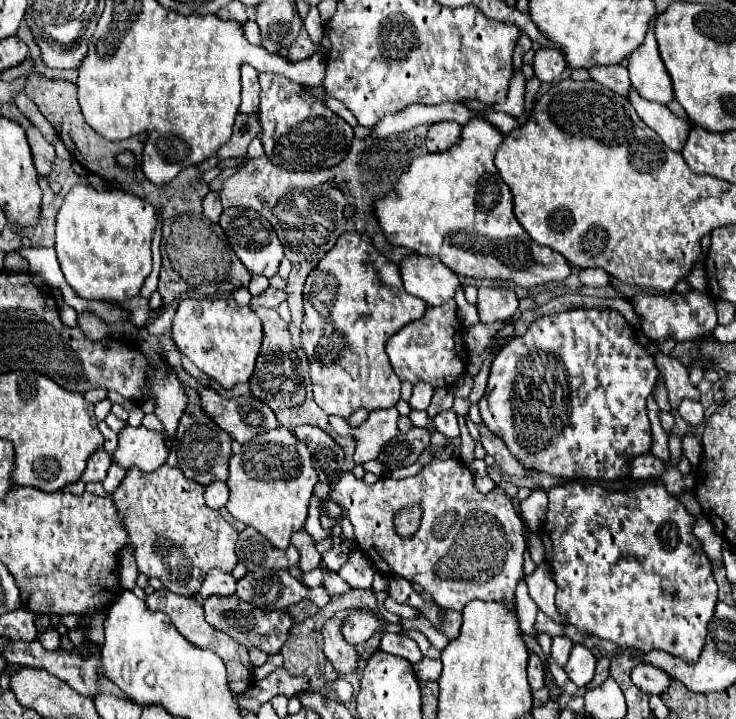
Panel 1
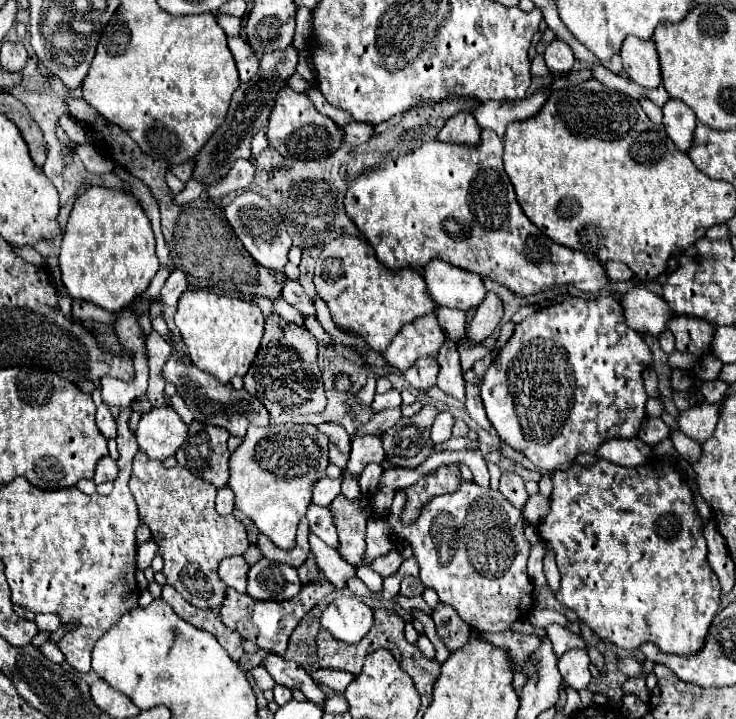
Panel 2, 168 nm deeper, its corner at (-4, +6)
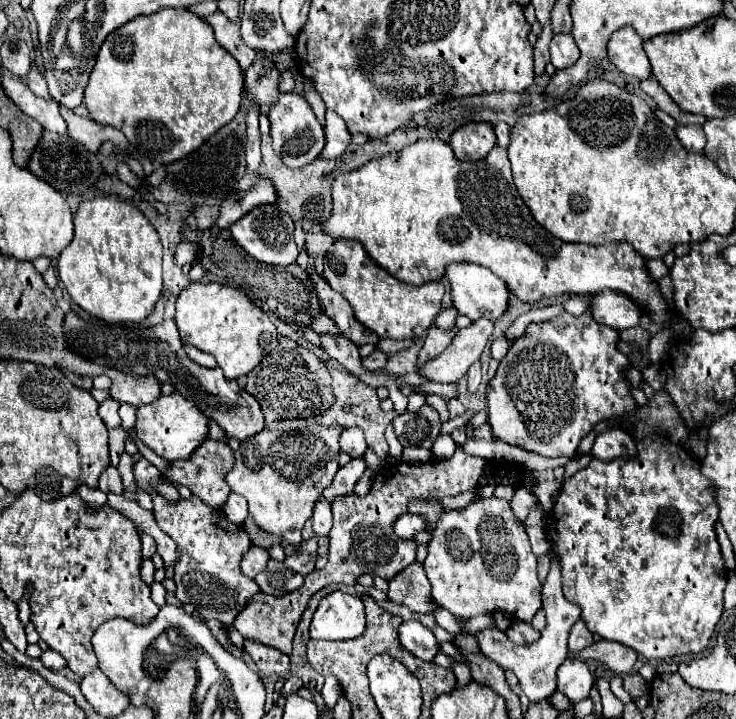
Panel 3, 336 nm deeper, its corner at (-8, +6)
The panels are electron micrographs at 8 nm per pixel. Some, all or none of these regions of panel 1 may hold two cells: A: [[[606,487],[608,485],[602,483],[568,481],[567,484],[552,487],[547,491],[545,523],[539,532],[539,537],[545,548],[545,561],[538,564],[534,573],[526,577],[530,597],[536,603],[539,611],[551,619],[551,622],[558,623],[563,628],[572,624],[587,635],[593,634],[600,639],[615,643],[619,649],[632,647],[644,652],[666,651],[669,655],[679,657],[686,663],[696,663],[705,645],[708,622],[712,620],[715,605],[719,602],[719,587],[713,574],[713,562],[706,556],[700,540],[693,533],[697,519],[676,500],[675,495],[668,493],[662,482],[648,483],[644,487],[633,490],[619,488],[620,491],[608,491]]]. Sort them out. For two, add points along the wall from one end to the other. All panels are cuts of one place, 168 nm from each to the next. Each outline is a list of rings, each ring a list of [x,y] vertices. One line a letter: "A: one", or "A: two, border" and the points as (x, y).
A: two, border (545, 559), (551, 569), (556, 586), (555, 604), (567, 617), (569, 623)

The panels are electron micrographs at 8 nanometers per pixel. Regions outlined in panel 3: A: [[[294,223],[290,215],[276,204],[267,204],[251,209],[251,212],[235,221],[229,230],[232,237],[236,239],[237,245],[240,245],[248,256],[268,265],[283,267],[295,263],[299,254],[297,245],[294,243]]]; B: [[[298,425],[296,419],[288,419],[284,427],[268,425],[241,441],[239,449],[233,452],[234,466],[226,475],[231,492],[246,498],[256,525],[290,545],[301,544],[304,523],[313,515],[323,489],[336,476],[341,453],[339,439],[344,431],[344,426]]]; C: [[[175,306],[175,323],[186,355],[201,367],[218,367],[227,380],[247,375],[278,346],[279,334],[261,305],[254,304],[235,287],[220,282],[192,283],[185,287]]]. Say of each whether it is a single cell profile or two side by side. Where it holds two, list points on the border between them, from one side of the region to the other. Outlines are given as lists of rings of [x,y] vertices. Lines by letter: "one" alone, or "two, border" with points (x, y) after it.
A: one
B: one
C: two, border (183, 344), (188, 343), (208, 353), (215, 360), (217, 366)

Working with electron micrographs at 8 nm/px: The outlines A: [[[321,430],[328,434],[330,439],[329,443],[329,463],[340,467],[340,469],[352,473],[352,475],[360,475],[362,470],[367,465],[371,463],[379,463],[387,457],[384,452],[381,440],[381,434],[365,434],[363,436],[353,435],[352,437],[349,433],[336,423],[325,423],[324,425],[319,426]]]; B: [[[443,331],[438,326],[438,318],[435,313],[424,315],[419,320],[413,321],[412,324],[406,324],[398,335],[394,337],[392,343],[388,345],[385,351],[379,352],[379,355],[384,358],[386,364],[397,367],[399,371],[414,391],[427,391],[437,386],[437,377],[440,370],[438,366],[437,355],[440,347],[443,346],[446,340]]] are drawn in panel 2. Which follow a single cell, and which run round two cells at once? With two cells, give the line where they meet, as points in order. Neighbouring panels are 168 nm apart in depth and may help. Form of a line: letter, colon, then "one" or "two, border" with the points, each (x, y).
A: two, border (352, 437), (350, 439), (350, 454), (345, 468)
B: two, border (436, 358), (426, 355), (421, 356), (402, 372)

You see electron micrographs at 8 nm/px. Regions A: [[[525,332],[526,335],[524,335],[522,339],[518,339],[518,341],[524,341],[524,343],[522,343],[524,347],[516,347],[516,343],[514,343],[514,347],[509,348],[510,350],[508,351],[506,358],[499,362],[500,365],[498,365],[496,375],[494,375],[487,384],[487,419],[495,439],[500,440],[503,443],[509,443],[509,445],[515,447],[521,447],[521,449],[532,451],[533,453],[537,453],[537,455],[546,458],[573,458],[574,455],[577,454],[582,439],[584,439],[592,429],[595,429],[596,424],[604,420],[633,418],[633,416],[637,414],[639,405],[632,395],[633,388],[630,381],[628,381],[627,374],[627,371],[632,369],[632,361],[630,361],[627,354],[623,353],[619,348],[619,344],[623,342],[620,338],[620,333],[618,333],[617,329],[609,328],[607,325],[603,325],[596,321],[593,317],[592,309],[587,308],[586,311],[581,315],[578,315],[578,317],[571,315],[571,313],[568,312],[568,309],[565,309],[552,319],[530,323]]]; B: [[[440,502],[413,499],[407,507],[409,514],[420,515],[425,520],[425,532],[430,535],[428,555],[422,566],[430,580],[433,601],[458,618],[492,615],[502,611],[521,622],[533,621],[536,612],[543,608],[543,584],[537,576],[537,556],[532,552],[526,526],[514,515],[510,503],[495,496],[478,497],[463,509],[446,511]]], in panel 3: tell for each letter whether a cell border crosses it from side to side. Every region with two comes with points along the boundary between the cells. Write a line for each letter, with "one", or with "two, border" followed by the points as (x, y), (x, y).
A: one
B: one

